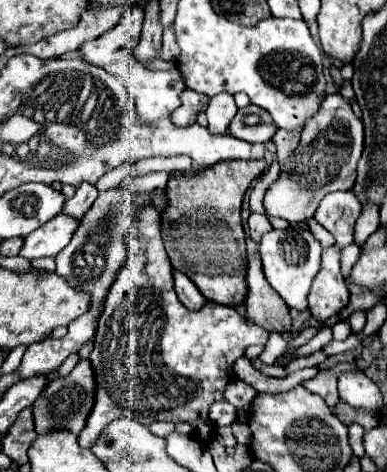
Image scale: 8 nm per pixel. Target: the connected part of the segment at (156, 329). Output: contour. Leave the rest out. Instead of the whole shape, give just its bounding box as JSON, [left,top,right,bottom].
[78,207,270,447]

